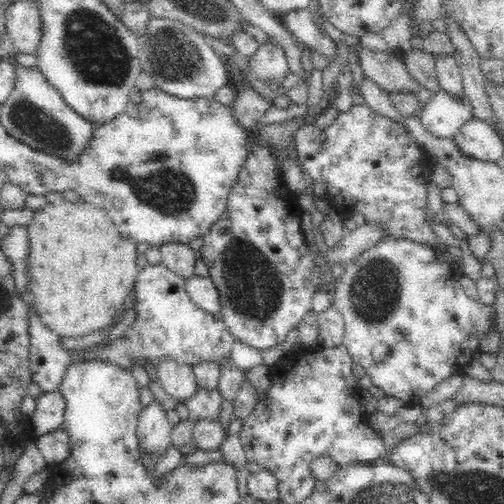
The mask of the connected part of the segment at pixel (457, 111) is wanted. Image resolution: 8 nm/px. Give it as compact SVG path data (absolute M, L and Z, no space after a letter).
M442 88L433 92L429 101L422 105L419 120L425 130L434 137L452 138L459 128L474 119L474 105L463 94L458 98Z

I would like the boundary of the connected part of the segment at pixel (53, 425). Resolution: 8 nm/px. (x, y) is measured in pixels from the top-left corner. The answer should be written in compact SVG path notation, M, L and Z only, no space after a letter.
M60 392L43 393L36 400L36 412L30 417L30 425L38 436L64 429L65 414L66 400Z

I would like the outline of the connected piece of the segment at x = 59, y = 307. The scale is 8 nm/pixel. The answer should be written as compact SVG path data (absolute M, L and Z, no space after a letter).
M64 198L60 204L46 202L34 210L29 225L28 268L30 290L34 293L35 308L41 321L60 336L78 337L89 335L114 323L121 306L126 302L139 267L136 265L136 242L120 234L118 225L104 208L96 208L90 201L69 202Z

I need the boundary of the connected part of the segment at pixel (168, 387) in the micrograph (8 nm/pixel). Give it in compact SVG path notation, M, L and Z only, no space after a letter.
M162 359L157 366L157 380L166 394L176 401L186 402L199 390L198 383L190 365L178 364L172 359Z

